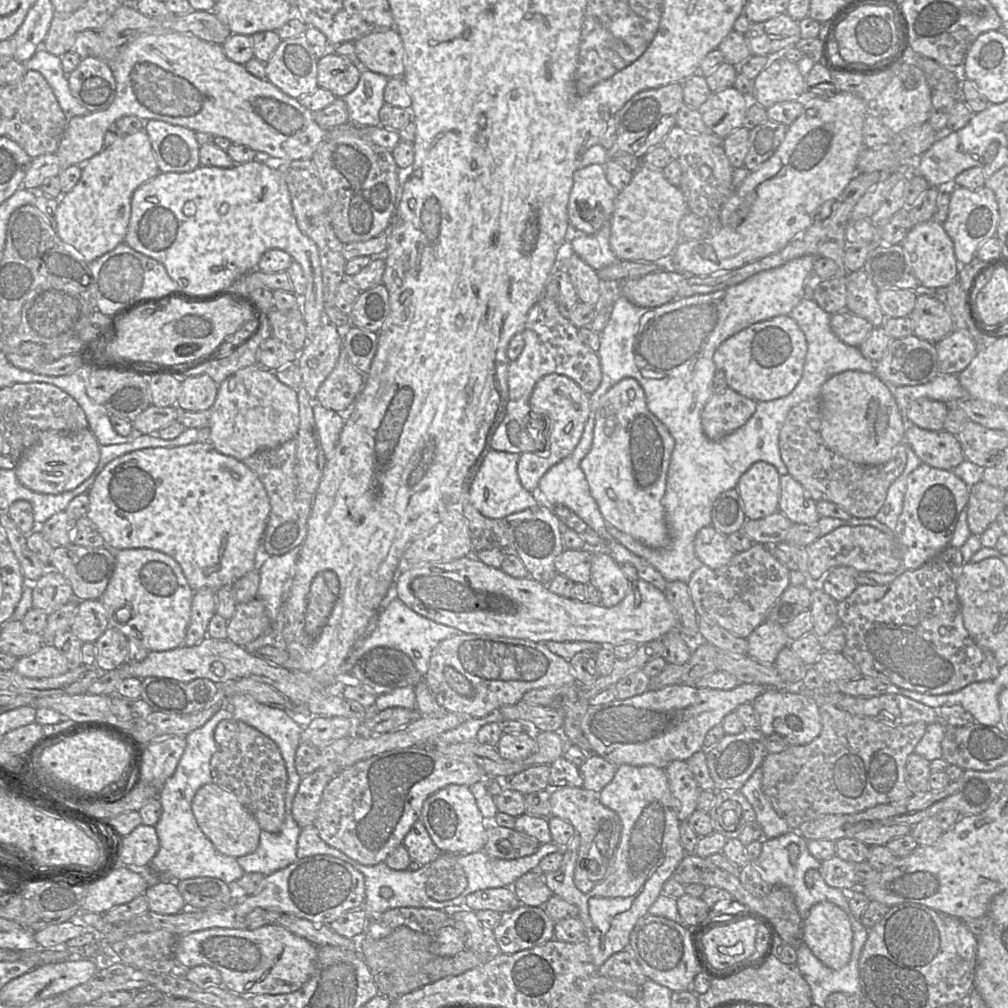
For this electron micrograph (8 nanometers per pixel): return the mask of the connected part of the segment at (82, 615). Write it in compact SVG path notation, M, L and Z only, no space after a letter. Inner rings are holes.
M99 599L83 600L78 603L78 611L70 631L82 643L95 643L109 626L107 611Z

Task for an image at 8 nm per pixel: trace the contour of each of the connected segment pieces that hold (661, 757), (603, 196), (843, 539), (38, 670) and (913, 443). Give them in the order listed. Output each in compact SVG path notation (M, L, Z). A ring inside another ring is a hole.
M740 683L737 687L722 690L713 688L696 688L684 684L674 684L659 690L650 691L627 698L614 700L607 704L590 706L582 720L582 731L590 743L593 753L603 757L616 766L667 767L674 760L687 760L696 752L704 750L707 732L722 723L724 717L744 703L752 703L768 687L757 683Z
M600 164L578 168L574 172L567 211L569 222L579 235L593 235L610 220L618 193L606 179L604 167Z
M845 524L805 547L807 553L807 579L820 582L832 568L845 566L856 569L859 573L876 572L887 574L894 572L901 563L900 547L895 536L887 535L868 525L850 526Z
M45 643L34 653L19 657L13 669L28 678L48 678L69 671L66 658L52 643Z
M908 424L904 442L923 463L937 469L952 470L965 460L956 436L945 430L930 431Z

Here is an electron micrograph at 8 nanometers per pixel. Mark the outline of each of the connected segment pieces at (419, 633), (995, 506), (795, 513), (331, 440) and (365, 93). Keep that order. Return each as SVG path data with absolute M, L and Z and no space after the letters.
M396 597L384 610L380 610L376 626L364 639L362 645L350 653L341 666L341 673L350 672L357 659L369 650L376 647L388 647L406 653L412 659L417 670L422 675L425 675L429 668L432 652L436 646L441 641L459 633L462 632L454 627L436 623L435 621L419 615Z
M981 480L970 487L966 505L970 533L980 536L1005 511L1005 490Z
M790 474L780 477L779 511L793 524L816 525L821 518L817 502L810 493Z
M312 399L312 407L323 453L328 460L333 456L338 443L345 424L345 415L324 408L318 400Z
M361 68L356 88L342 98L348 109L349 122L359 127L380 125L379 111L384 105L385 75Z

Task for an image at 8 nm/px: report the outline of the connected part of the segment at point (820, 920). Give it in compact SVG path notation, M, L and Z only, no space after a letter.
M822 901L811 907L804 918L802 943L806 944L811 952L825 966L839 970L850 960L852 952L853 930L849 915L832 902Z

